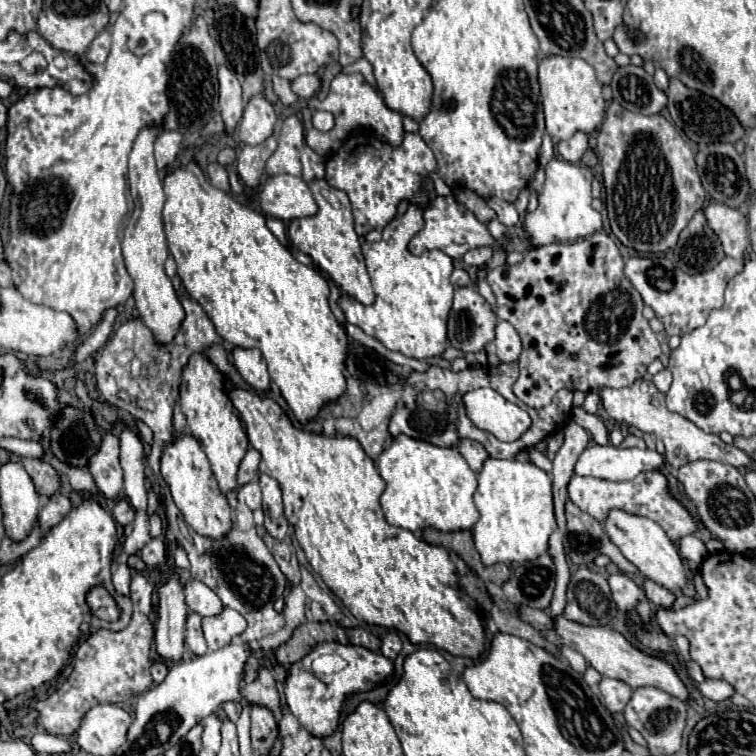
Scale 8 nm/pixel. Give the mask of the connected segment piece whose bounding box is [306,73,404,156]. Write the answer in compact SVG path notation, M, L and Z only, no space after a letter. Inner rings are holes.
M338 73L338 75L336 75L336 77L334 77L334 79L332 79L332 85L330 85L330 93L328 93L328 97L326 97L326 99L324 99L324 101L322 101L322 103L320 103L320 109L324 109L324 111L330 111L330 113L332 113L332 115L334 115L334 119L336 119L336 125L334 125L334 129L332 129L332 131L328 131L328 133L327 133L327 132L321 132L321 131L318 131L318 130L317 130L317 129L315 129L315 128L313 128L313 129L311 129L311 130L310 130L310 131L309 131L309 132L308 132L308 133L307 133L307 134L306 134L306 143L307 143L307 145L308 145L308 146L309 146L309 147L310 147L310 148L312 148L312 149L313 149L313 150L314 150L314 151L316 151L316 152L317 152L317 153L318 153L318 154L320 154L320 155L322 155L322 156L328 156L328 155L330 155L330 154L332 154L332 153L336 153L336 151L338 151L338 149L340 149L340 145L342 145L342 141L344 141L344 140L345 140L345 139L346 139L346 135L348 135L348 134L349 134L349 133L350 133L350 131L352 131L352 129L354 129L354 127L358 127L358 125L362 125L362 127L366 127L366 129L370 129L370 131L372 131L372 133L374 133L374 135L376 135L376 137L378 137L378 139L382 139L382 141L386 141L386 143L390 143L390 145L400 145L400 143L402 143L402 137L404 137L404 129L402 129L402 119L404 119L404 117L402 117L402 115L400 115L400 113L398 113L398 111L394 111L394 109L390 109L390 107L388 107L388 105L386 105L386 103L384 103L384 99L382 99L382 97L380 97L380 95L378 95L378 93L376 93L376 91L374 91L374 89L372 89L372 87L370 87L370 85L368 85L368 83L366 83L366 79L364 79L364 77L362 77L362 73ZM326 133L327 133L327 134L328 134L328 135L330 135L330 136L329 136L329 143L319 143L319 134L321 134L321 135L322 135L322 137L324 137L324 135L325 135L325 136L326 136Z

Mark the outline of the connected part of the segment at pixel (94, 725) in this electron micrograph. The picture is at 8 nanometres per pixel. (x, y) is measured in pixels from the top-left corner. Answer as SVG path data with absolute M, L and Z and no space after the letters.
M112 703L94 705L76 731L80 749L92 755L112 755L124 741L132 717Z

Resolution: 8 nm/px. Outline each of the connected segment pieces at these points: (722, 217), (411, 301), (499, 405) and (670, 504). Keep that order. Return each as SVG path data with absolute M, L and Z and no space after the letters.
M710 203L704 209L708 225L722 241L724 253L734 259L742 259L744 251L748 249L748 221L746 215L738 209L732 209L722 203Z
M412 203L402 217L392 219L378 243L364 243L362 253L366 267L374 285L376 301L372 305L362 305L350 295L338 299L346 321L358 325L366 335L376 337L392 351L400 351L406 357L430 359L442 355L446 347L446 321L452 307L452 259L442 251L426 251L422 255L412 255L408 251L408 241L424 227L422 205Z
M474 389L462 395L462 405L468 419L482 431L492 433L500 441L520 439L532 425L530 415L516 403L506 401L498 391Z
M646 471L646 473L640 473L638 477L634 477L632 481L622 481L622 483L574 475L568 483L568 497L574 505L578 505L588 515L596 517L600 523L606 519L610 509L622 509L622 511L628 511L634 515L648 517L648 519L656 521L674 543L678 543L684 535L690 535L696 531L696 523L692 521L688 511L676 499L672 499L668 495L666 477L660 471Z

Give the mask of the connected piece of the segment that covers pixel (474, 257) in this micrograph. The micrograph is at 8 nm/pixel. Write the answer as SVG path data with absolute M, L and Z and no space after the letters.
M478 247L478 249L470 249L462 259L464 259L466 265L480 267L480 265L484 265L490 257L492 257L492 249L488 249L488 247Z

